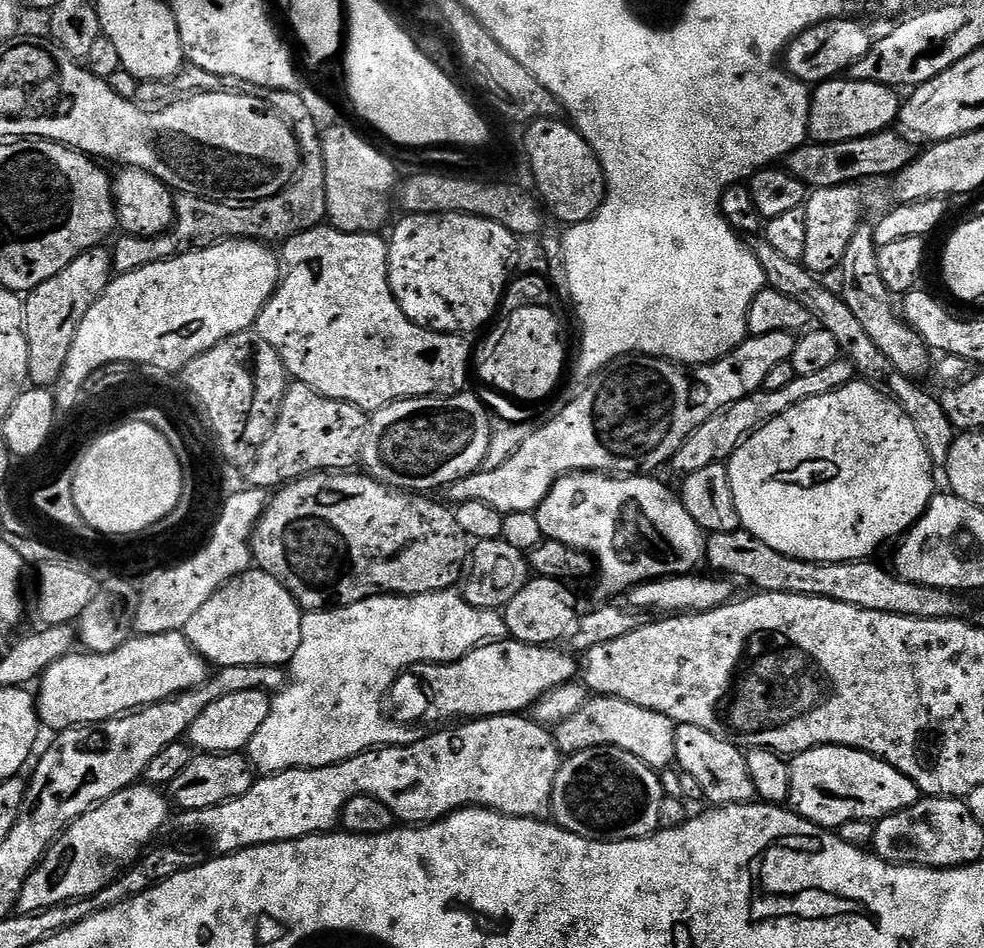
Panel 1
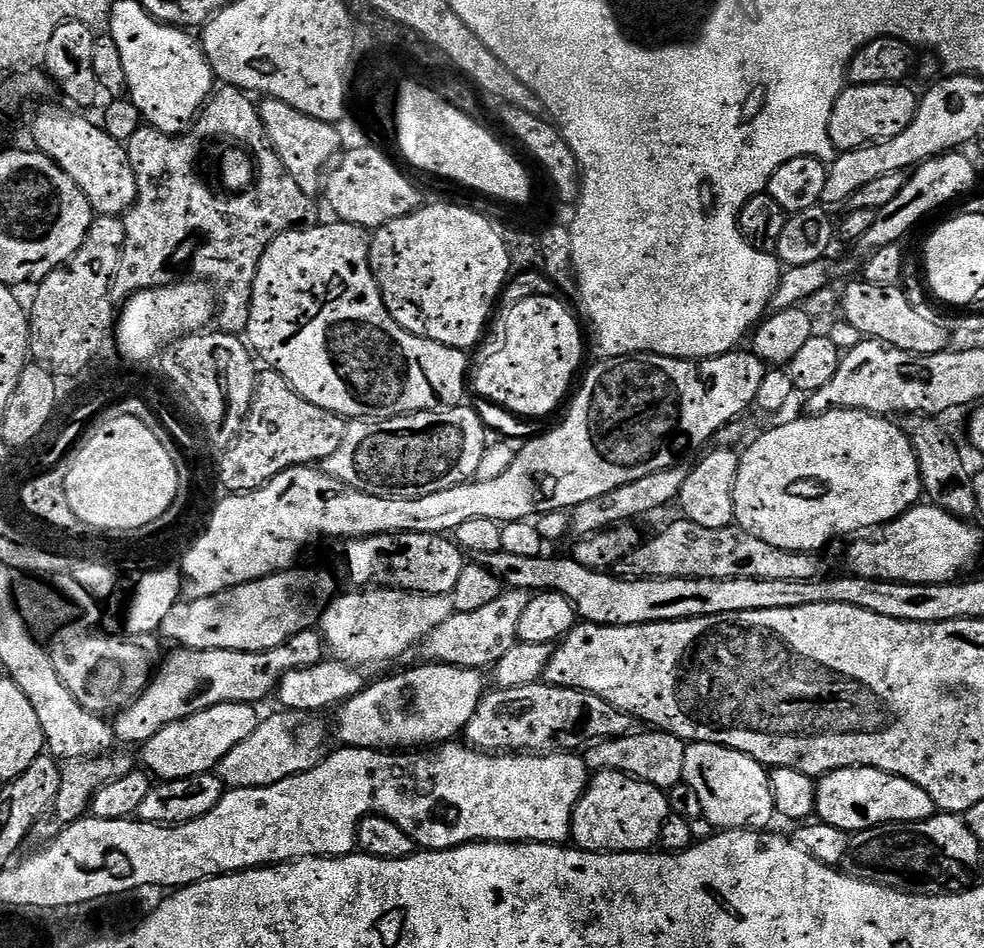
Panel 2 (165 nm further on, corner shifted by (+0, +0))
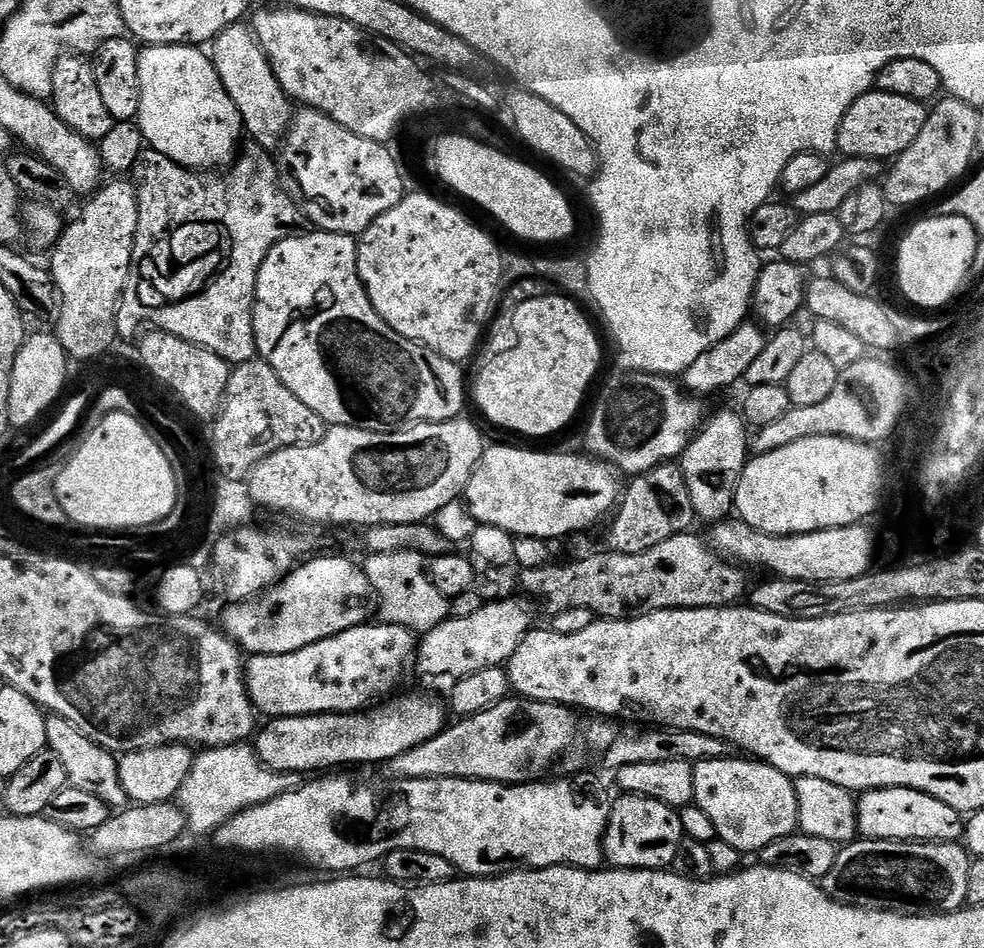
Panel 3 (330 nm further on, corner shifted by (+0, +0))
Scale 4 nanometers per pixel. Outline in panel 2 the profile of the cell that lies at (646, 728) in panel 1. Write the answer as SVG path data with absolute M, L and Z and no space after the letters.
M637 730L631 736L619 736L613 740L597 740L583 753L589 769L602 772L624 772L654 786L671 790L684 778L688 744L663 730Z

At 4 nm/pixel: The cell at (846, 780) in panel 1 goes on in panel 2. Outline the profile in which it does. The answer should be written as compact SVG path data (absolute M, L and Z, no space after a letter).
M843 768L819 777L816 785L815 815L823 823L838 826L838 830L855 834L882 824L913 824L937 815L935 802L922 790L901 776L877 768Z

